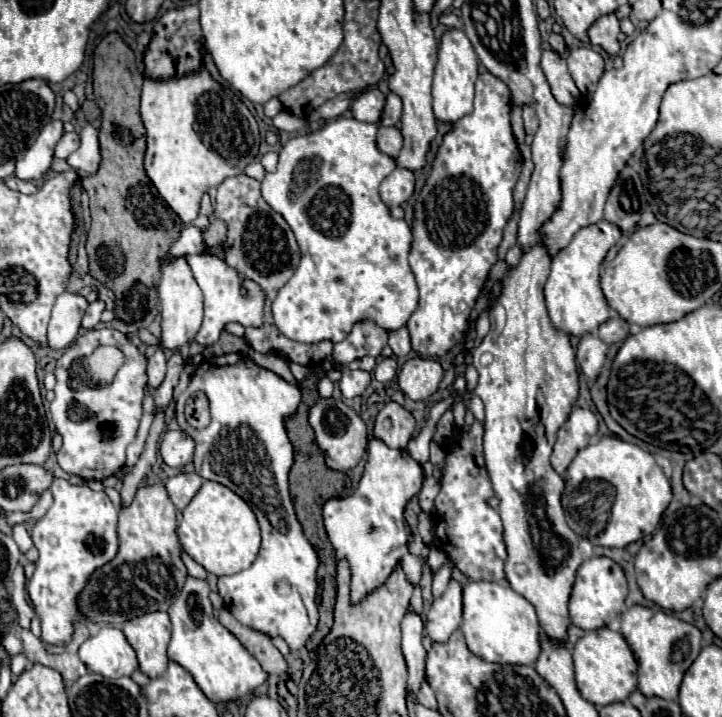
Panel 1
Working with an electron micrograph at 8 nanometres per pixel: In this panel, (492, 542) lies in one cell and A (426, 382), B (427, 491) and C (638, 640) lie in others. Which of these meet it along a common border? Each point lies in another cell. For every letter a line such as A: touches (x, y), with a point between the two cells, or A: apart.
A: apart
B: touches (436, 497)
C: apart

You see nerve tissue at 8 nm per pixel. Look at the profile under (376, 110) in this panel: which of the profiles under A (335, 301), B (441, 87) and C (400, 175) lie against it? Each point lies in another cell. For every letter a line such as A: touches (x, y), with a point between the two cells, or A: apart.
A: touches (361, 120)
B: apart
C: apart

